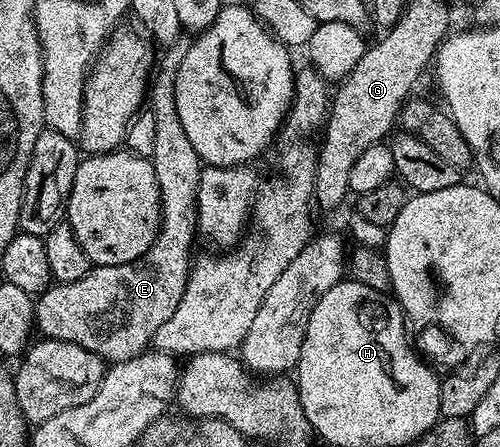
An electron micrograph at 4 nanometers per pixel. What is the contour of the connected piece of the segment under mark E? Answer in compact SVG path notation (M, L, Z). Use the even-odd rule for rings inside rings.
M180 37L168 44L164 48L165 56L160 56L159 66L156 68L155 74L151 79L151 110L153 120L155 121L155 149L151 156L151 162L155 169L155 181L159 181L159 193L161 194L161 228L155 237L155 241L151 245L151 249L147 249L147 253L143 253L143 257L139 257L130 263L123 265L107 265L106 267L90 266L89 272L83 277L79 277L79 281L71 281L70 283L54 282L50 287L36 296L35 299L35 327L44 338L58 339L59 341L71 341L75 345L79 345L83 349L87 349L91 353L95 353L99 358L108 361L110 364L122 363L128 359L134 359L142 351L146 350L152 344L155 333L159 333L159 325L163 325L163 321L171 318L171 313L175 313L175 309L179 309L179 301L185 292L187 285L187 277L189 276L189 268L191 266L191 258L189 254L193 251L193 238L198 238L197 230L197 194L199 193L199 181L201 180L201 172L203 164L199 153L195 153L195 148L191 146L191 140L188 139L186 131L183 130L183 125L179 121L179 109L175 109L175 77L179 73L179 65L183 65L183 57L187 53L190 40L185 37Z

